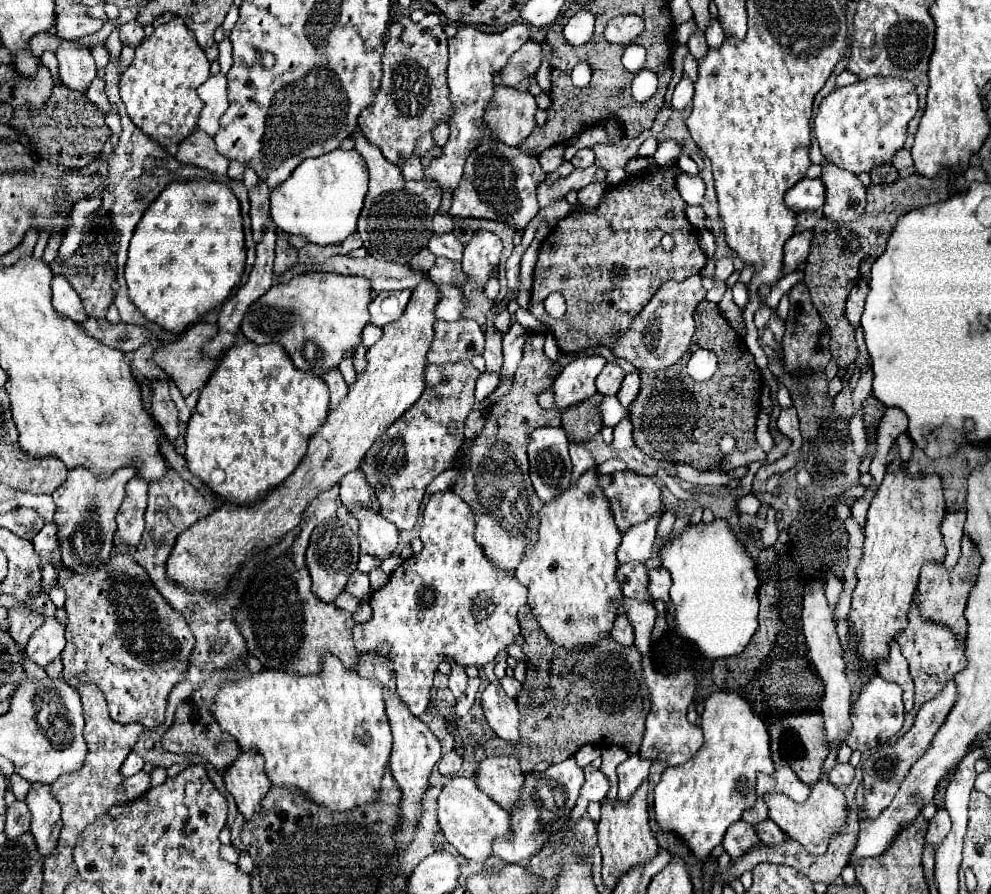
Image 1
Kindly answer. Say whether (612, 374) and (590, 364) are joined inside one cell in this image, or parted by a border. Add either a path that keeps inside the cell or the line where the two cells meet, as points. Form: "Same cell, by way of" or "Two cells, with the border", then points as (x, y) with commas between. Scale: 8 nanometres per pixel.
Two cells, with the border (598, 392), (597, 377), (608, 363)

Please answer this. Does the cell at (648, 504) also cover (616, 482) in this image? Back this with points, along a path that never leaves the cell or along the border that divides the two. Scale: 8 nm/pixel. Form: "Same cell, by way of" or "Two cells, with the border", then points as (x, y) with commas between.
Same cell, by way of (633, 491)

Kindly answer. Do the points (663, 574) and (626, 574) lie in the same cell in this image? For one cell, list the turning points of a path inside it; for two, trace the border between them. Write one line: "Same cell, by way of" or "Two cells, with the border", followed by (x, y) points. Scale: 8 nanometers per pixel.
Two cells, with the border (648, 571), (648, 583), (646, 584), (646, 592), (649, 592), (650, 600)

